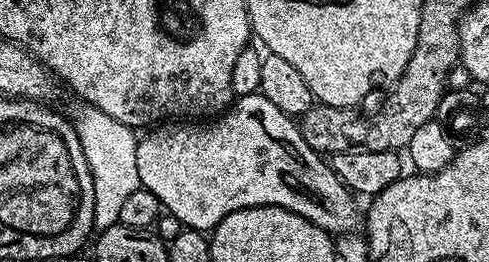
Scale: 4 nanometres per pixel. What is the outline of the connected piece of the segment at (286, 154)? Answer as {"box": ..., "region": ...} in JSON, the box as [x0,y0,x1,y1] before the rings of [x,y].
{"box":[136,92,360,236],"region":[[[261,92],[241,95],[233,103],[232,108],[227,109],[225,113],[213,120],[182,120],[177,124],[155,125],[153,129],[143,133],[138,139],[136,172],[141,189],[152,192],[152,196],[156,196],[162,203],[163,211],[167,215],[170,213],[176,221],[182,222],[178,224],[192,230],[213,231],[214,227],[220,224],[220,220],[224,220],[224,216],[228,216],[240,208],[252,208],[253,206],[279,206],[288,212],[296,212],[300,216],[304,216],[304,220],[312,220],[312,224],[324,228],[331,236],[355,233],[360,226],[360,206],[358,210],[357,204],[354,203],[356,201],[355,195],[339,180],[334,169],[330,167],[329,161],[306,143],[299,123],[291,115],[280,112],[280,108],[276,108],[276,104],[272,104],[272,100],[265,98]]]}

